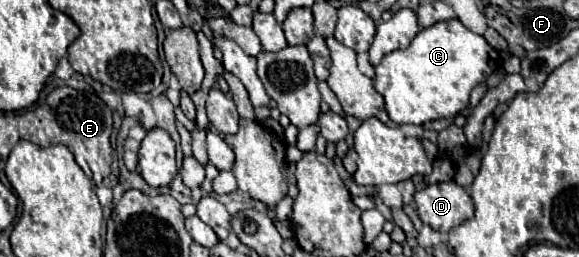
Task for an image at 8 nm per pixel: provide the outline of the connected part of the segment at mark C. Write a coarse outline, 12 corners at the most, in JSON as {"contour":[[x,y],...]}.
{"contour":[[458,19],[384,55],[374,87],[398,125],[456,117],[498,69]]}

